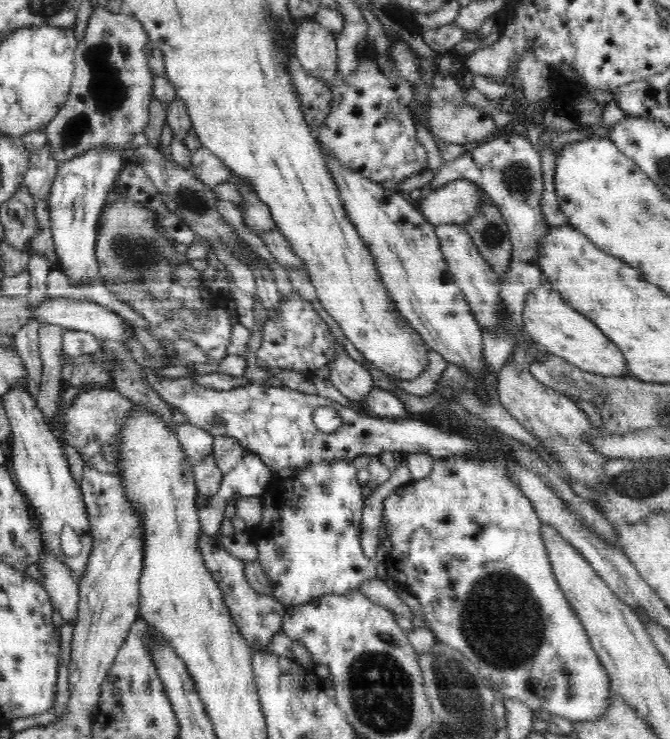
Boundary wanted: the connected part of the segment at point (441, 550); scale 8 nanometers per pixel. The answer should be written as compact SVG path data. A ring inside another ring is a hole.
M452 455L436 459L432 466L432 472L426 478L420 480L413 478L408 484L395 488L386 498L382 512L385 532L388 540L392 542L392 549L388 552L384 565L386 574L396 582L399 589L408 590L412 596L418 599L425 615L425 626L432 630L437 641L460 651L471 663L474 663L479 674L494 690L500 691L506 699L523 702L533 712L548 711L552 715L563 717L573 723L596 720L605 716L605 711L611 704L609 676L590 644L584 625L580 623L580 619L572 610L568 599L564 596L564 591L560 589L560 585L554 577L554 571L552 571L550 559L548 559L548 551L544 545L544 537L540 531L543 522L534 512L534 507L525 493L508 475L502 457L488 457L480 461L480 459L472 459L472 456Z

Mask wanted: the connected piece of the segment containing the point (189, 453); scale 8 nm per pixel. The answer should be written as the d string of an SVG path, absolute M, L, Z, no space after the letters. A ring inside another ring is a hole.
M186 422L180 423L175 433L188 462L195 464L211 456L214 437L206 429Z

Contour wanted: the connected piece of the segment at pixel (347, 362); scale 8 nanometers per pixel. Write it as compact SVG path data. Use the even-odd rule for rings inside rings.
M348 354L338 356L328 366L334 386L352 402L366 400L374 388L370 372L362 364L352 360Z

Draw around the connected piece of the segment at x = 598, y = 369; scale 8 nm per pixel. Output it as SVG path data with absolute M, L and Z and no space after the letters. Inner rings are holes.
M546 285L532 291L524 302L523 326L525 334L548 354L558 356L580 370L602 376L627 376L626 360L617 346L594 321L588 320Z

